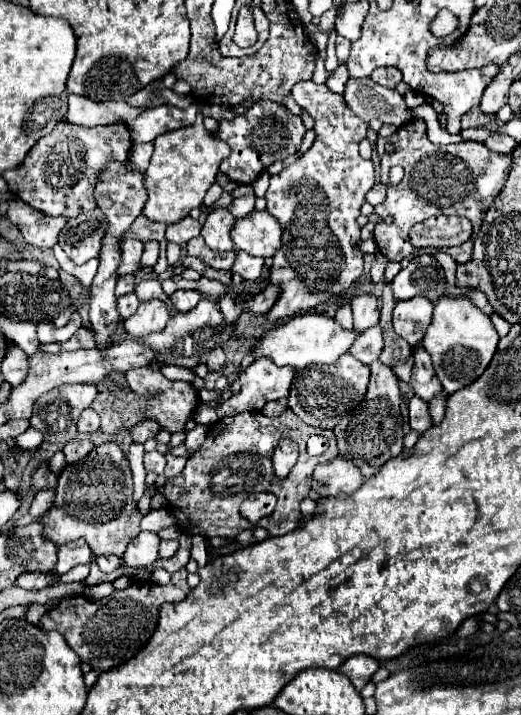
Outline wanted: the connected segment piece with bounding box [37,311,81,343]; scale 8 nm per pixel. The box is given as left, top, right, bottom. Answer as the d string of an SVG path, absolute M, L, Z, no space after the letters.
M75 311L65 327L55 327L51 321L41 321L37 325L37 337L41 343L65 343L75 335L79 327L81 327L81 317Z

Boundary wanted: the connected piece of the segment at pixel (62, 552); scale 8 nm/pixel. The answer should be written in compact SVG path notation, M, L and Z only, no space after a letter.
M75 539L73 543L65 543L59 547L59 561L57 561L55 571L63 575L79 563L89 563L89 557L91 557L91 549L85 543L85 539Z

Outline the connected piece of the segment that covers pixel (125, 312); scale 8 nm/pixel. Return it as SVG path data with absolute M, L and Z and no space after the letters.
M127 293L127 295L123 295L123 297L117 299L117 309L119 309L119 315L123 319L131 317L137 311L137 307L139 307L139 299L137 299L135 293Z

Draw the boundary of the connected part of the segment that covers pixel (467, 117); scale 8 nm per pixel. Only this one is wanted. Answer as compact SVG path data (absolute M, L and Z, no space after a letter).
M475 107L473 111L467 111L463 117L461 117L461 129L469 129L469 127L485 127L489 125L491 121L495 119L495 115L485 115L481 113L479 107Z

